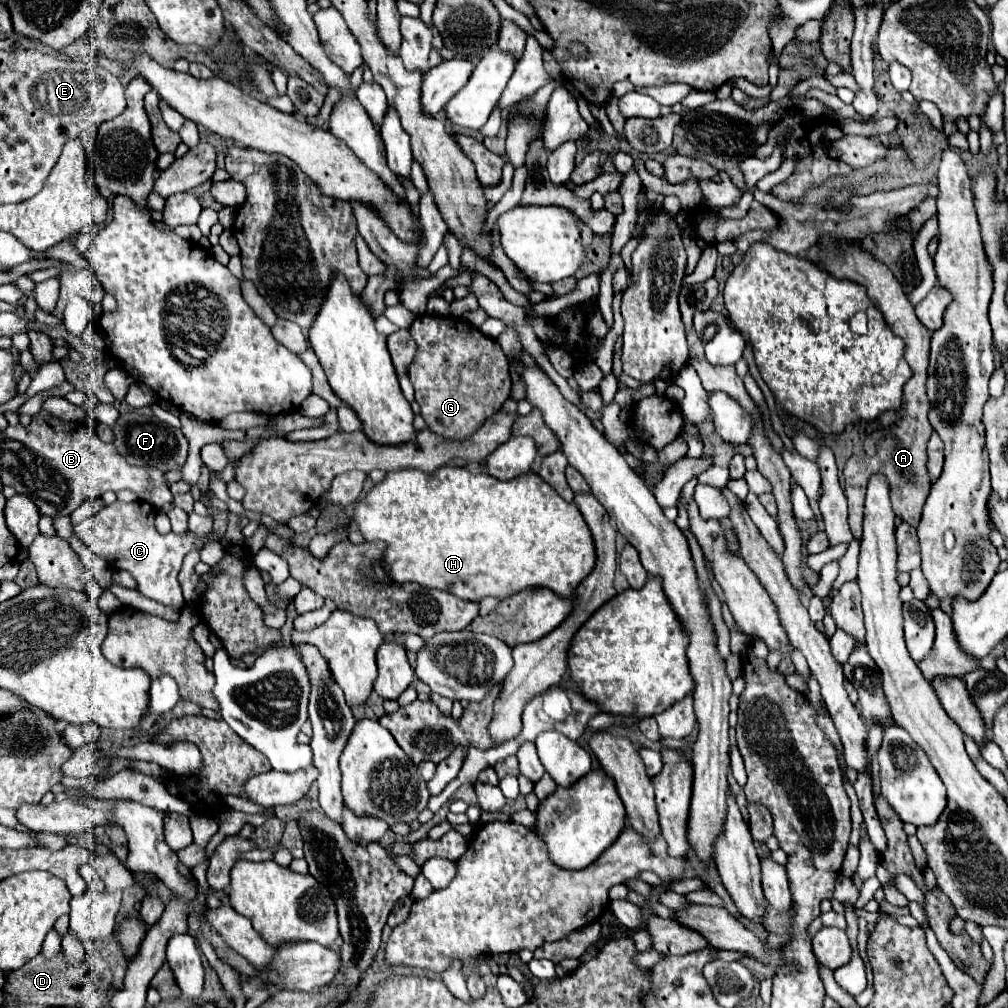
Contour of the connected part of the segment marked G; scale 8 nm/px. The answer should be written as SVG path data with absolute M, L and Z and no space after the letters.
M417 316L415 318L415 322L411 324L411 328L409 328L409 332L411 332L411 336L413 336L413 340L417 342L417 354L415 354L415 360L413 360L413 364L409 366L409 380L411 380L411 384L413 384L413 388L415 388L415 400L417 400L417 404L421 406L421 416L423 416L423 420L427 422L427 428L433 432L433 434L437 434L437 436L443 436L443 438L447 438L447 440L467 440L467 438L471 438L473 434L475 434L475 430L477 428L481 428L483 426L483 422L489 418L489 416L493 416L497 410L501 410L501 406L503 406L503 402L509 398L509 390L511 390L511 378L509 378L509 362L507 362L507 358L505 358L505 354L503 354L503 350L501 350L501 346L497 344L497 340L493 340L493 338L489 338L489 336L485 336L481 330L477 330L477 328L469 328L469 324L465 324L461 318L459 318L459 330L455 330L455 332L459 332L459 336L455 336L455 340L451 338L451 340L445 340L447 338L447 334L451 334L453 330L445 330L445 326L443 328L437 328L435 324L429 324L429 320L435 320L435 318L429 318L429 316Z

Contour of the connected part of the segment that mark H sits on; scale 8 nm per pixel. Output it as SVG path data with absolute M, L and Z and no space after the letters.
M441 466L439 470L435 470L433 474L425 474L423 470L397 470L393 474L387 474L383 482L375 484L353 508L353 520L357 522L359 532L363 534L365 540L381 540L387 544L385 552L383 552L383 568L387 572L387 576L391 580L395 580L397 584L405 584L405 582L417 582L421 586L427 588L435 588L435 590L443 590L449 592L461 600L483 600L487 596L495 596L495 598L507 598L513 596L515 592L521 592L525 588L531 586L545 586L551 588L553 592L557 592L559 596L563 594L573 594L575 588L579 586L579 582L593 570L595 566L595 546L593 546L593 538L589 528L585 526L585 520L581 516L581 512L577 512L575 504L565 502L539 474L531 472L531 474L521 474L513 480L497 480L491 478L487 472L471 472L467 468L459 468L459 466Z

